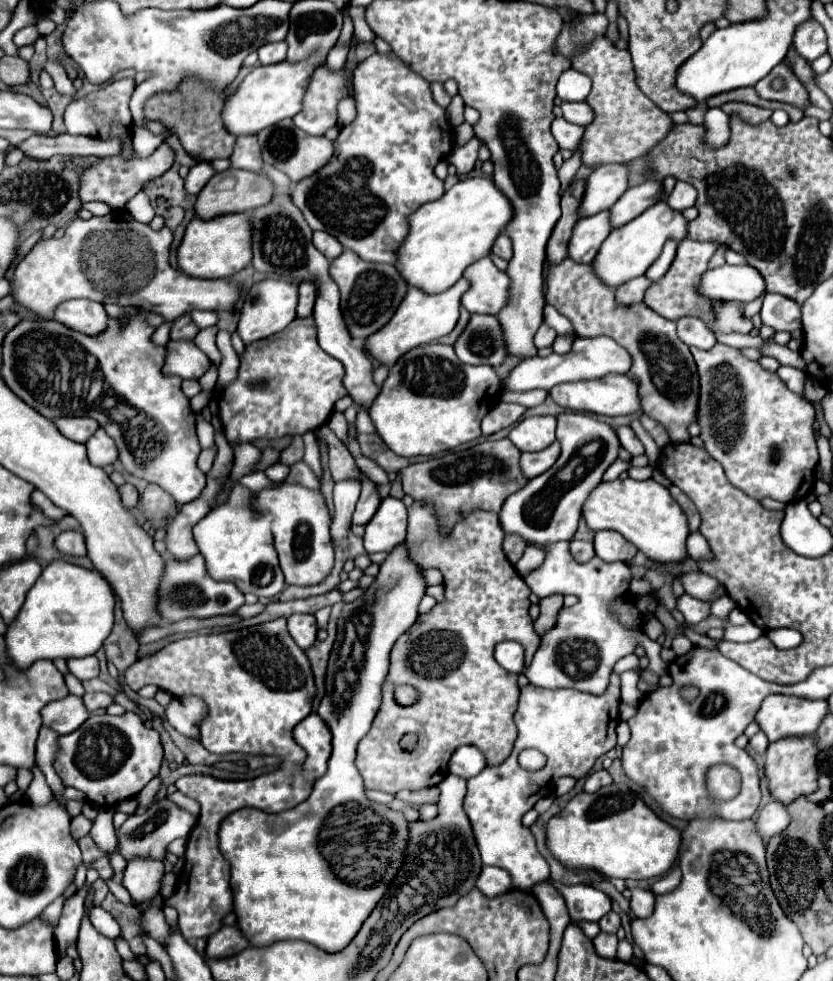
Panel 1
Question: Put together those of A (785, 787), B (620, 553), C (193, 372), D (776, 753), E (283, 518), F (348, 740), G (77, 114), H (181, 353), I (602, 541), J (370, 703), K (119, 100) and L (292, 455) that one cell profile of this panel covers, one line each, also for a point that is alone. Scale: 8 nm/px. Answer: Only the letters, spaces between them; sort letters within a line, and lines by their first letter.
A D
B I
C H
E
F J
G K
L

